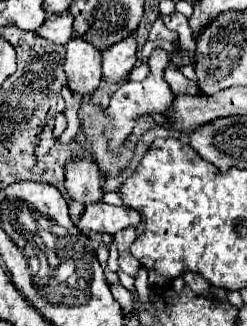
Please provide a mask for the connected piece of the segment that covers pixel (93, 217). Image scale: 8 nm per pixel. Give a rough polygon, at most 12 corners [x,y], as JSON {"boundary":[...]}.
{"boundary":[[103,202],[85,208],[77,228],[89,236],[137,228],[141,216]]}

